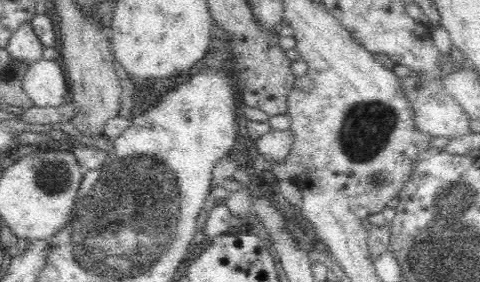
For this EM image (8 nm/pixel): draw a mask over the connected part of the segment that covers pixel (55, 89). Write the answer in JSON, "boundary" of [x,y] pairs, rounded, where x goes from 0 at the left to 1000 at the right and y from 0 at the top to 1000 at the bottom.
{"boundary":[[[88,209],[65,223],[48,277],[46,312],[69,379],[119,383],[144,369],[142,309],[121,213]]]}

